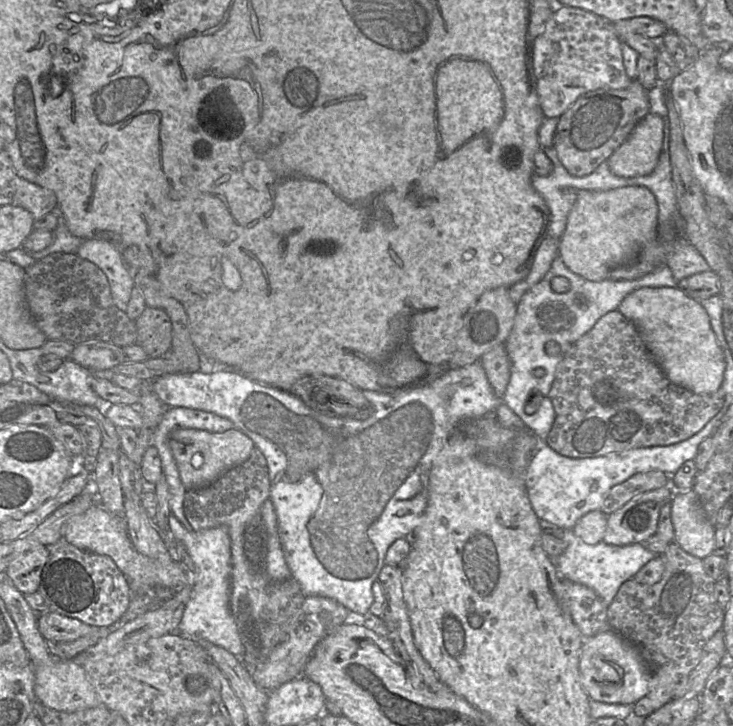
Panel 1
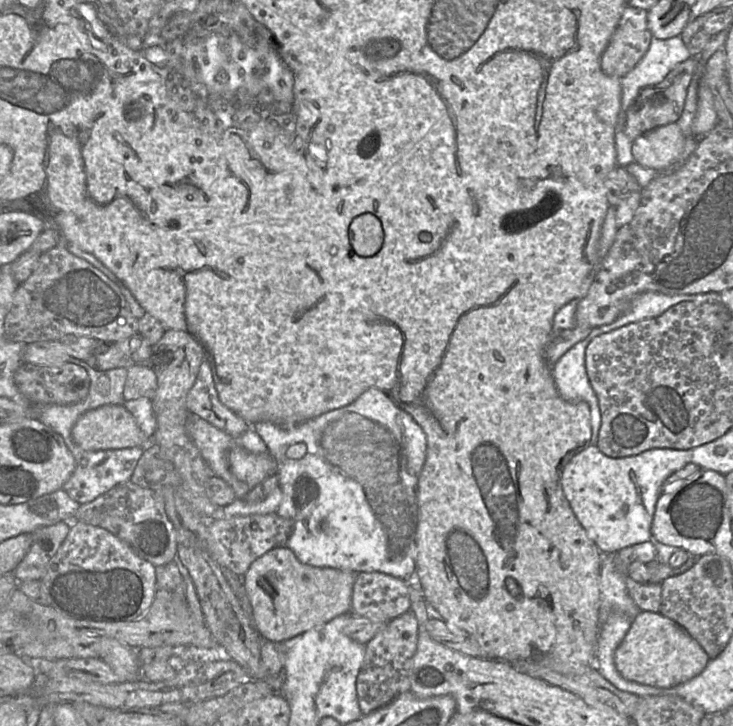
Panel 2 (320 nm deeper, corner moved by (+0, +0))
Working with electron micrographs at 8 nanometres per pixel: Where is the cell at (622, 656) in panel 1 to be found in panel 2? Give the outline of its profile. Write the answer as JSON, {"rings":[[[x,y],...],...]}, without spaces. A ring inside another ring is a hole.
{"rings":[[[640,611],[615,651],[614,663],[626,680],[659,688],[684,683],[708,665],[709,656],[681,626],[660,613]]]}

